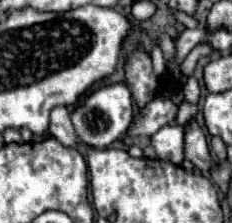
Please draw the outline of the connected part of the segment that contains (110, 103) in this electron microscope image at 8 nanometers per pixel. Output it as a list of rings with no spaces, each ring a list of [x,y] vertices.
[[[119,83],[119,85],[107,85],[93,91],[87,97],[87,101],[71,113],[71,121],[75,125],[79,139],[85,145],[91,145],[97,149],[111,145],[129,129],[129,123],[133,121],[133,101],[129,99],[129,89]]]

